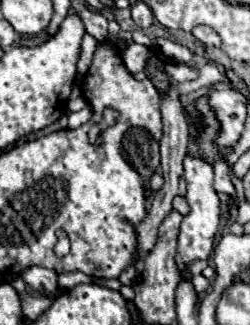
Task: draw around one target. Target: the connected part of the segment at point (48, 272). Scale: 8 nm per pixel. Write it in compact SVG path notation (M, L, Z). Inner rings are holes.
M26 267L22 271L22 279L36 291L42 291L46 295L54 295L52 291L58 287L58 273L52 271L52 269L46 269L46 267Z

